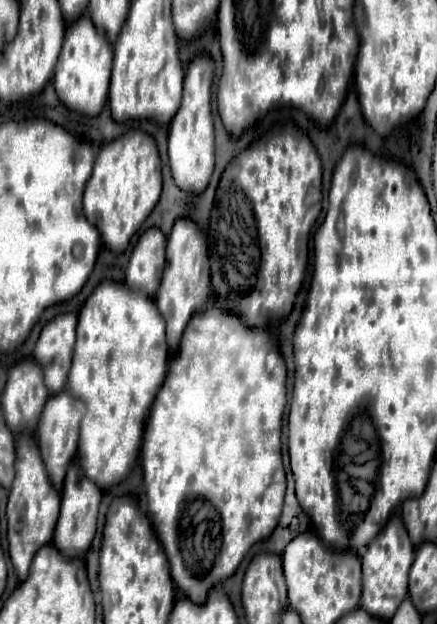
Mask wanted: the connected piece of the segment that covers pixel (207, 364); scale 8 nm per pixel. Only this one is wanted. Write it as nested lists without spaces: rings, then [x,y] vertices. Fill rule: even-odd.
[[[209,301],[207,311],[197,313],[189,321],[189,325],[183,333],[183,339],[181,339],[179,355],[175,355],[169,361],[169,371],[167,371],[165,383],[153,401],[153,407],[151,407],[151,413],[147,419],[147,427],[145,427],[145,435],[143,435],[143,451],[141,451],[143,481],[145,481],[145,493],[147,493],[147,513],[153,523],[153,529],[159,537],[159,543],[163,545],[163,551],[167,553],[173,583],[187,599],[191,599],[197,605],[203,605],[207,601],[211,589],[217,587],[227,577],[231,577],[237,571],[243,557],[247,555],[247,551],[255,543],[269,539],[273,529],[279,523],[285,487],[287,487],[285,467],[283,467],[283,459],[281,459],[281,419],[283,419],[283,409],[287,403],[285,379],[287,379],[285,361],[283,361],[281,353],[277,351],[275,343],[271,341],[269,333],[247,329],[239,317],[223,311],[215,301]]]

